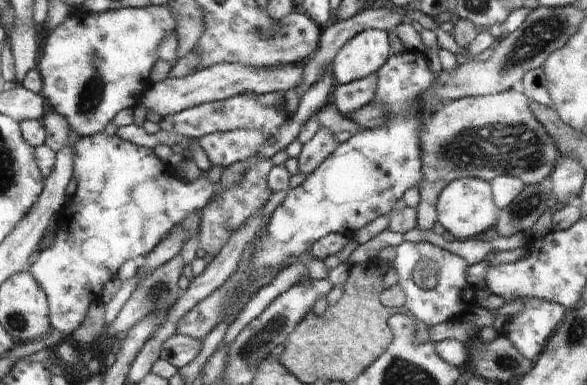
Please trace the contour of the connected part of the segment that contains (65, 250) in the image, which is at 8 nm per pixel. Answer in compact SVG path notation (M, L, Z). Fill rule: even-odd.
M119 134L80 137L73 146L73 158L73 178L77 180L77 189L55 214L55 240L29 268L47 290L51 328L65 334L63 339L69 339L83 324L89 306L100 298L103 284L117 274L117 268L129 258L140 263L178 224L183 224L187 216L201 211L217 190L217 185L207 178L206 173L183 184L171 174L171 168L153 154L153 150L133 144Z

